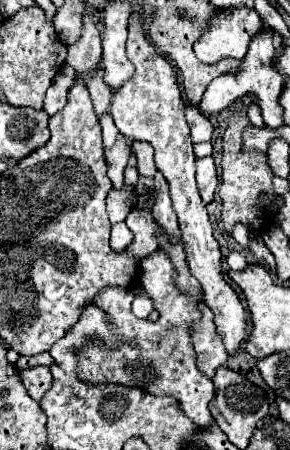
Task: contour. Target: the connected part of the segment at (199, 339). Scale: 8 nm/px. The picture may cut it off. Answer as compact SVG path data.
M198 302L198 310L202 312L202 318L192 322L192 328L188 330L188 334L190 334L190 342L194 346L194 352L198 356L196 366L208 378L214 378L216 368L226 364L228 352L216 332L216 326L212 320L212 310L204 302Z

